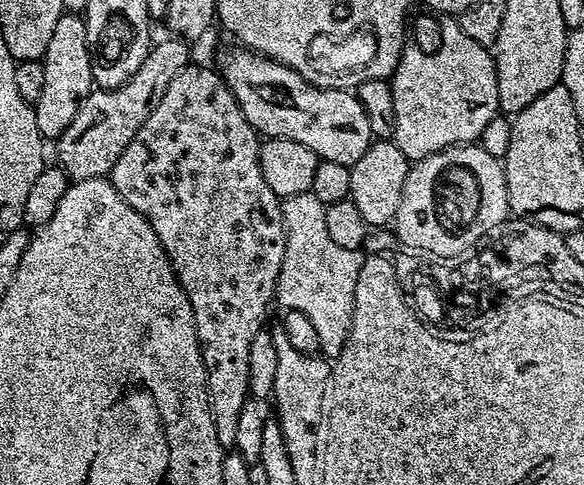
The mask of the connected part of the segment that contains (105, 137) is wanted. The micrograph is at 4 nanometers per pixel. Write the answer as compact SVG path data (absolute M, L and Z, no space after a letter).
M181 38L162 40L151 47L150 53L140 62L140 70L128 78L118 88L92 90L88 98L82 100L80 110L76 110L76 118L68 122L68 130L60 134L56 141L58 147L57 163L70 177L71 181L88 178L109 177L112 166L116 166L116 158L124 154L124 146L136 138L136 130L144 126L148 114L156 110L160 98L164 98L164 90L191 63L191 45Z

